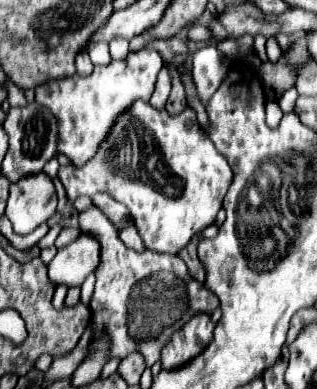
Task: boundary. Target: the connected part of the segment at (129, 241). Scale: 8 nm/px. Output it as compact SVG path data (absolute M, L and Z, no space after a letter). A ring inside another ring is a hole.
M129 224L129 228L123 228L121 234L119 234L119 238L121 238L129 248L133 248L133 250L137 250L137 252L143 252L143 250L145 250L145 244L143 244L143 240L141 240L141 236L139 236L139 232L137 232L137 228L135 228L133 224Z

